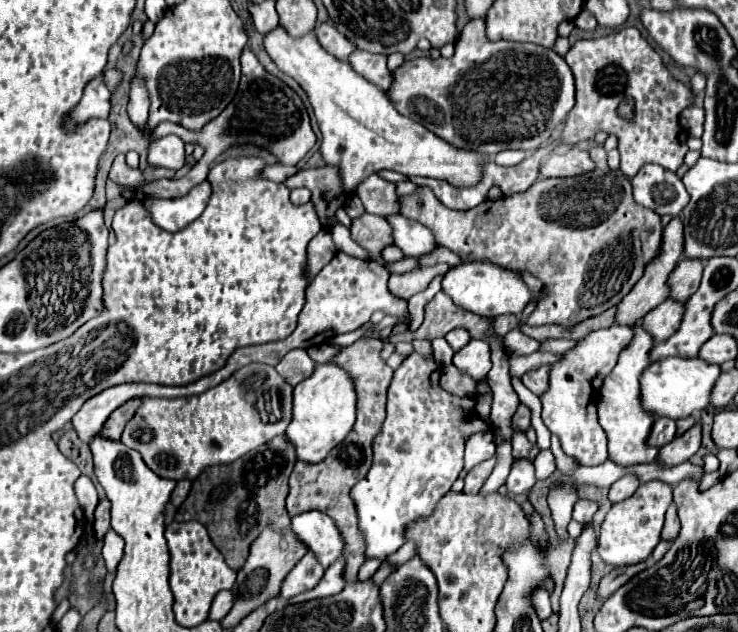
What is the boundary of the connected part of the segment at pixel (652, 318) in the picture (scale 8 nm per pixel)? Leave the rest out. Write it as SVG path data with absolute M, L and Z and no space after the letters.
M665 299L661 305L651 309L641 319L641 327L647 333L651 333L655 343L661 343L663 339L667 339L675 333L675 327L679 327L681 315L683 315L683 303L677 303L673 299Z

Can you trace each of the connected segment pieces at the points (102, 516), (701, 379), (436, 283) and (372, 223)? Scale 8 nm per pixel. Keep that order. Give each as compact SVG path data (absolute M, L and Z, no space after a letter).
M107 499L99 501L99 505L97 505L97 509L95 509L95 525L93 525L93 529L95 529L95 537L97 537L99 541L103 541L105 533L111 529L111 513L109 513L109 503L107 503Z
M661 359L641 375L641 407L655 417L669 417L673 421L699 413L709 405L709 393L719 373L717 365L703 363L703 359Z
M439 275L431 281L426 290L413 295L408 300L409 313L412 316L410 327L419 327L424 319L424 307L441 290L442 275Z
M363 213L361 217L353 219L351 239L357 245L361 245L363 249L367 249L369 259L373 259L373 261L381 261L381 249L385 245L393 243L389 223L383 217L371 215L371 213Z

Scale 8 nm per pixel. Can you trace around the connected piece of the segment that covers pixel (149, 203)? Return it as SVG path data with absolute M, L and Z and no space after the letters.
M205 179L197 187L189 191L189 195L179 197L179 199L143 199L143 207L151 213L151 219L167 229L167 231L177 231L179 227L195 221L203 209L207 207L211 199L213 187Z

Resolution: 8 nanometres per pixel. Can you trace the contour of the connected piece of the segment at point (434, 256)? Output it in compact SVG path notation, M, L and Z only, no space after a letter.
M439 247L439 249L435 249L435 251L429 251L429 253L425 253L425 255L419 255L419 257L415 257L417 261L419 261L419 265L437 265L437 263L447 263L447 265L459 265L459 263L463 263L455 253L451 253L449 249L445 249L445 247Z

